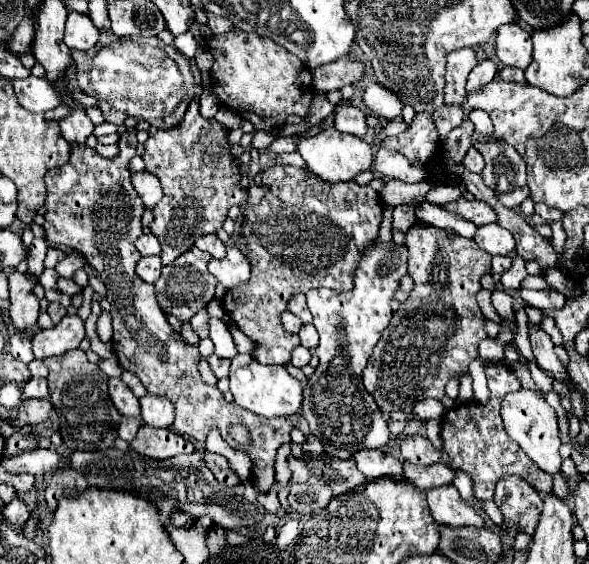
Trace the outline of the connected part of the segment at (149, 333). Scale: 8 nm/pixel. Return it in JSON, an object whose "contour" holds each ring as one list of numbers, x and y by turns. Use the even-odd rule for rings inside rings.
{"contour":[[123,133,121,135,121,145,119,145,119,155,113,159,105,159,101,157,95,149,91,147,77,147,77,151,71,153,71,159,57,167,57,169,49,169,49,173,45,173,45,187,47,187,47,199,45,199,45,239,57,245,65,245,69,249,79,251,85,261,95,267,99,271,101,281,107,287,107,299,111,303,111,315,113,315,113,345,115,345,115,353,117,359,121,363,121,367,125,371,135,373,141,383,147,387,147,391,151,395,163,395,169,397,175,403,175,423,173,423,173,431,187,437,187,439,195,439,199,443,203,443,211,431,211,427,219,427,221,437,235,447,241,447,243,451,247,451,247,455,251,457,251,461,261,459,261,471,251,471,251,483,261,491,267,493,273,487,273,463,275,463,275,453,283,443,291,443,291,431,293,431,293,423,289,419,265,419,259,415,253,415,251,411,245,411,241,407,237,407,235,403,227,403,223,393,217,387,209,387,201,381,199,377,199,349,193,345,187,345,181,337,179,331,175,331,169,323,165,313,161,311,157,299,155,299,155,287,149,287,147,283,141,283,137,279,137,273,133,271,133,263,137,263,137,259,141,259,141,253,135,249,135,239,143,233,141,231,141,215,143,215,143,201,137,195,137,191,131,185,131,173,127,169,129,159,135,155,137,151,137,137,135,133],[233,423,241,423,245,425,251,435,253,435,253,445,237,445,231,437,229,437,229,425]]}

